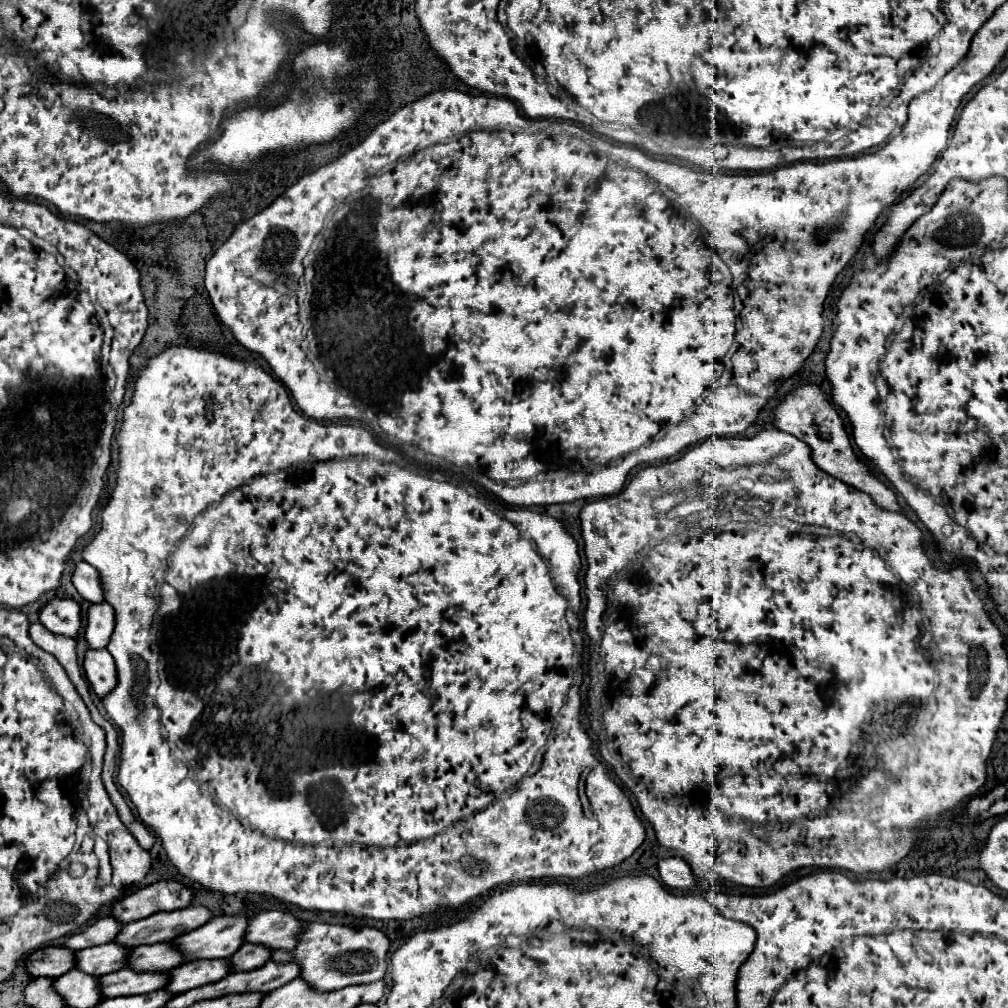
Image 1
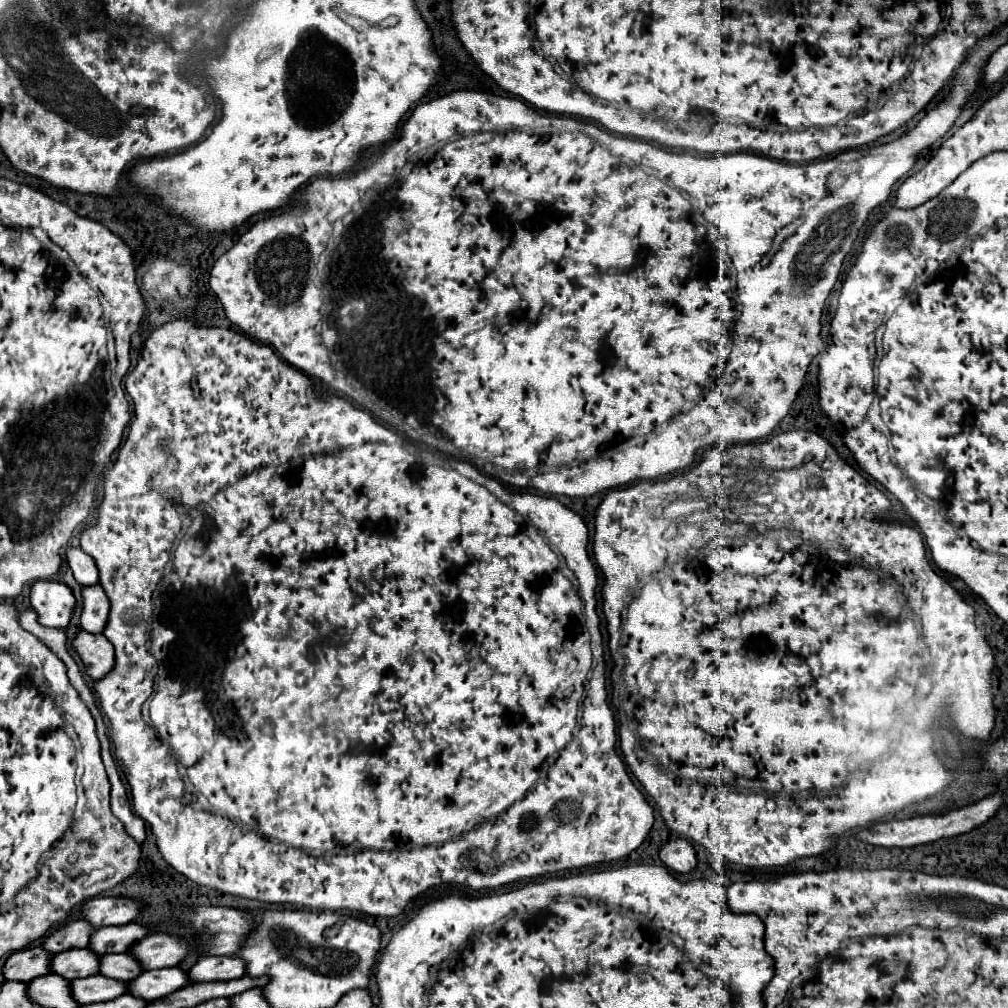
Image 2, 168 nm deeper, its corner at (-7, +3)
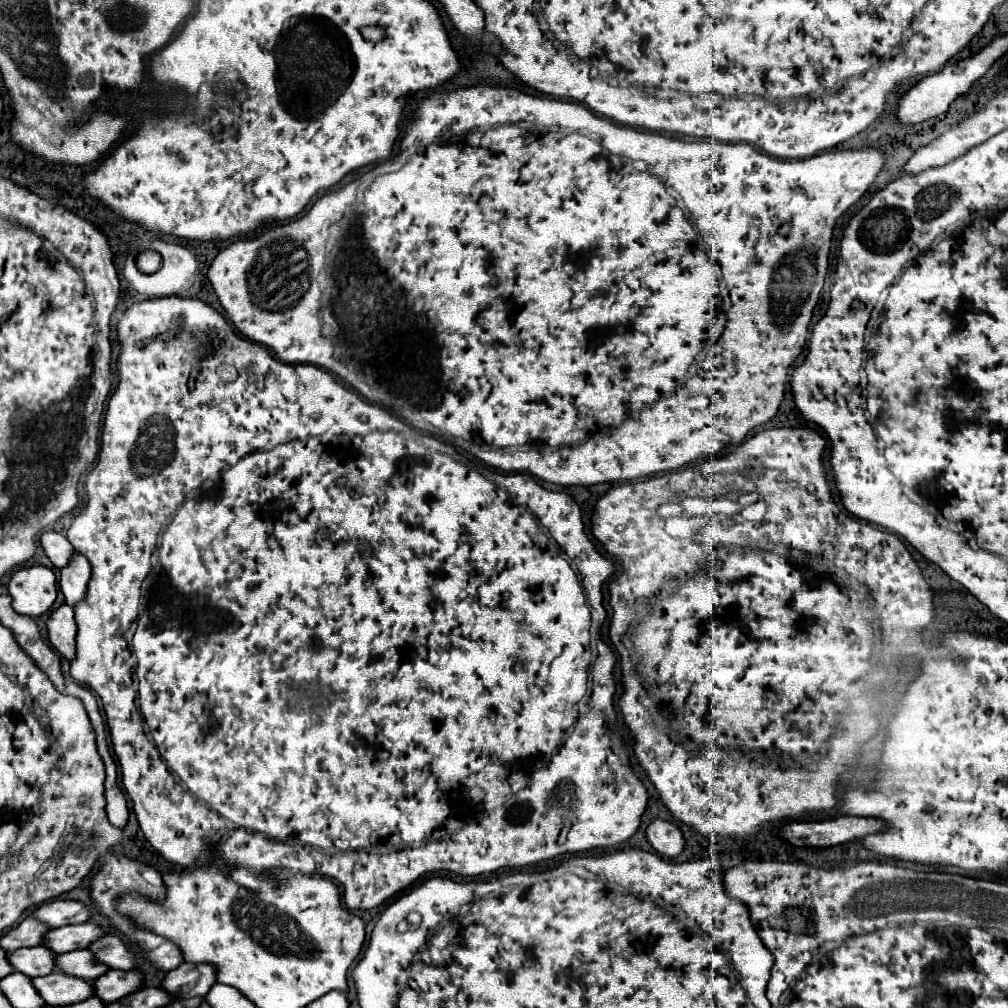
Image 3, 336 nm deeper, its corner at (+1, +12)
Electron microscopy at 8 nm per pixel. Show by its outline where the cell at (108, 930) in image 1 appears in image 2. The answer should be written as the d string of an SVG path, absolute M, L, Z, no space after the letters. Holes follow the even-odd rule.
M67 921L65 925L57 927L55 931L51 931L41 947L43 949L49 949L49 953L61 953L61 951L67 951L67 949L83 949L83 945L87 947L89 943L89 935L93 933L93 927L87 923L87 921Z

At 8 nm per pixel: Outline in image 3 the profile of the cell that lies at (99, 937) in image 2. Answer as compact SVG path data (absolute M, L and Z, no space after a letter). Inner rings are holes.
M83 922L83 924L53 928L47 934L45 946L53 948L53 952L57 952L57 954L67 954L73 950L89 948L89 944L103 938L103 934L107 934L107 932L103 930L103 926L99 926L95 922Z

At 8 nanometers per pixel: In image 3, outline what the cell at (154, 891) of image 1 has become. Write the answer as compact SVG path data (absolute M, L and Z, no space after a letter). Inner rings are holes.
M53 900L39 906L33 916L51 928L59 928L67 924L87 922L91 918L91 908L81 900Z

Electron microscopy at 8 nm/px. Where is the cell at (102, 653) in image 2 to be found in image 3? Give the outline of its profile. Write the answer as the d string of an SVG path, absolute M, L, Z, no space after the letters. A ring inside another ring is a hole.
M63 604L51 614L51 618L47 620L47 632L49 632L51 644L59 650L59 654L65 656L67 660L73 660L77 654L77 648L75 648L77 624L75 624L75 612L71 606Z

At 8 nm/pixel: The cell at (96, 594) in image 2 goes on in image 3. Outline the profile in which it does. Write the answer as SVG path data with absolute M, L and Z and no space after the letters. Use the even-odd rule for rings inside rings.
M83 554L73 556L71 564L67 564L67 568L61 568L59 588L65 596L65 604L75 606L85 598L89 578L91 578L91 564Z

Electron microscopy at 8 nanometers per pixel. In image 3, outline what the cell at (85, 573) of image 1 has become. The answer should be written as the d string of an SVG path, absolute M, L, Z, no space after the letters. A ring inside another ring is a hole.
M45 532L41 536L41 546L45 548L45 554L53 562L55 568L65 568L69 560L75 556L75 548L59 532Z

